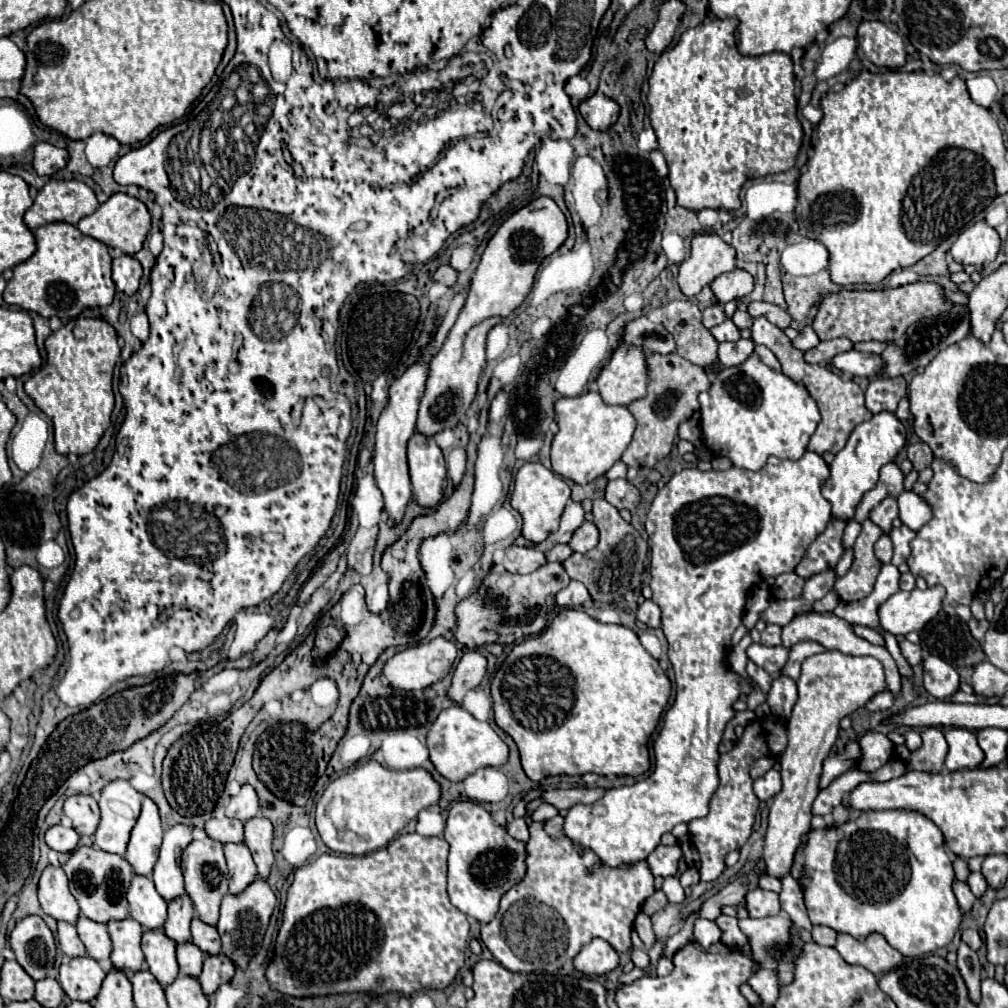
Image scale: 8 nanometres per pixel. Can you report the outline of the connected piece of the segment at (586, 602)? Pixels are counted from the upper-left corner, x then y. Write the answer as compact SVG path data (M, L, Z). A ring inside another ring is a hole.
M572 581L566 589L562 589L556 595L556 603L560 607L595 607L595 602L590 597L588 589L580 581Z

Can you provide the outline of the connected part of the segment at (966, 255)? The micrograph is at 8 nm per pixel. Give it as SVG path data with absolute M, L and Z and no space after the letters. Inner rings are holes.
M978 221L958 237L950 253L956 263L982 267L984 263L996 259L998 249L1000 249L1000 237L996 229L992 229L986 221Z

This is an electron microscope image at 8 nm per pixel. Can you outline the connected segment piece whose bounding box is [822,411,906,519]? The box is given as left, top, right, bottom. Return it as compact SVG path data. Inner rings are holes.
M880 411L880 413L876 413L870 421L860 423L860 425L850 433L850 437L848 437L848 441L846 441L846 447L836 453L836 457L834 457L834 461L832 461L832 465L830 465L830 479L826 481L826 485L824 485L824 489L822 489L824 497L826 497L826 499L830 501L830 505L832 505L832 515L834 515L836 519L852 519L852 513L856 511L856 505L860 503L860 497L864 497L866 491L870 491L870 489L876 487L878 471L880 471L886 463L892 463L894 457L904 449L904 443L906 443L904 433L906 433L904 425L902 425L902 423L898 421L898 417L896 417L894 413L890 413L890 411Z

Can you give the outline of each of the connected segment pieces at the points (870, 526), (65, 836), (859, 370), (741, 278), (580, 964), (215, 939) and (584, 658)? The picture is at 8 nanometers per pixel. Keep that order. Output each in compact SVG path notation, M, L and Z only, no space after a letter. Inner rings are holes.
M870 519L862 523L862 531L854 543L854 563L850 571L834 583L840 601L860 601L872 593L876 575L880 571L880 561L874 557L874 543L882 535L882 529L874 525Z
M64 823L50 827L46 831L44 839L46 839L46 845L50 849L60 851L60 853L72 853L78 847L78 833Z
M856 349L852 351L846 351L846 353L840 353L832 359L832 365L840 371L848 371L852 375L858 375L858 377L868 377L868 379L874 379L882 367L884 367L884 359L882 355L872 355L872 353L860 353Z
M734 269L734 271L722 273L712 283L712 291L720 305L734 301L734 299L738 301L740 297L748 295L752 289L754 289L754 277L744 269Z
M604 939L590 941L574 959L574 967L586 975L606 975L616 965L618 965L618 953Z
M196 917L192 919L192 943L206 955L220 953L220 935L210 925L196 921Z
M562 609L554 621L538 635L518 643L510 655L506 657L506 661L502 663L502 667L498 669L498 673L492 679L492 699L494 699L494 715L496 715L496 725L500 729L504 729L518 745L520 749L520 759L522 759L522 767L524 773L532 779L532 781L540 781L548 775L584 775L584 773L596 773L596 775L632 775L638 777L642 773L646 773L650 769L650 753L648 753L648 741L650 735L654 733L660 715L664 711L664 707L668 705L670 699L670 679L666 677L666 673L660 669L658 661L642 647L638 635L624 627L624 625L606 625L600 623L596 619L592 619L588 613L584 611L576 611L576 609Z

